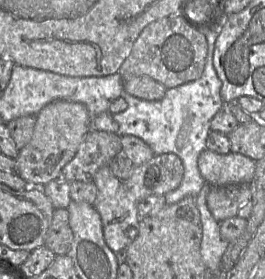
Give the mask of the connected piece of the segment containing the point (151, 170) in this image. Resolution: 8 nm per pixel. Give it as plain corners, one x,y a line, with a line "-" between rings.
174,153
154,155
147,162
135,166
130,176
123,181
136,201
150,195
165,195
181,183
184,167

